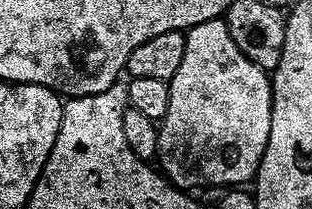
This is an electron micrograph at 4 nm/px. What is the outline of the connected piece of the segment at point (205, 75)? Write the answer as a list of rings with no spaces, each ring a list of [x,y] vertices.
[[[212,17],[208,23],[185,30],[184,60],[170,82],[168,111],[162,116],[158,129],[158,157],[161,172],[171,185],[183,191],[193,190],[193,185],[207,181],[210,185],[242,187],[253,182],[264,147],[268,143],[268,131],[272,127],[271,74],[256,67],[240,47],[232,40],[225,20]]]

